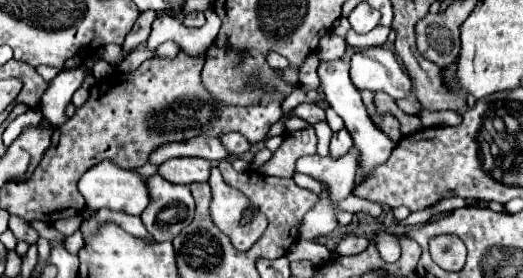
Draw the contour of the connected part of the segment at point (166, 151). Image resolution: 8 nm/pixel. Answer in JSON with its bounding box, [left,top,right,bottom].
[148,136,228,166]

